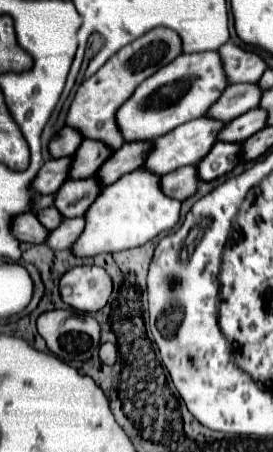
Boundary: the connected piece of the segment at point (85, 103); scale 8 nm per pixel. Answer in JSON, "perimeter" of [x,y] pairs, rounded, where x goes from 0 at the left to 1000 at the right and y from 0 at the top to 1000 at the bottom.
{"perimeter":[[[557,64],[535,77],[520,77],[513,86],[469,95],[462,104],[447,104],[418,126],[403,126],[330,175],[315,175],[286,201],[278,201],[278,219],[256,232],[256,246],[242,254],[242,277],[293,290],[293,299],[308,308],[344,308],[381,316],[403,334],[425,334],[454,321],[454,312],[440,308],[432,281],[418,272],[418,254],[425,241],[491,206],[491,197],[542,175],[557,162],[571,162],[586,148],[615,144],[630,131],[645,131],[659,122],[659,82],[630,69],[630,64]]]}

